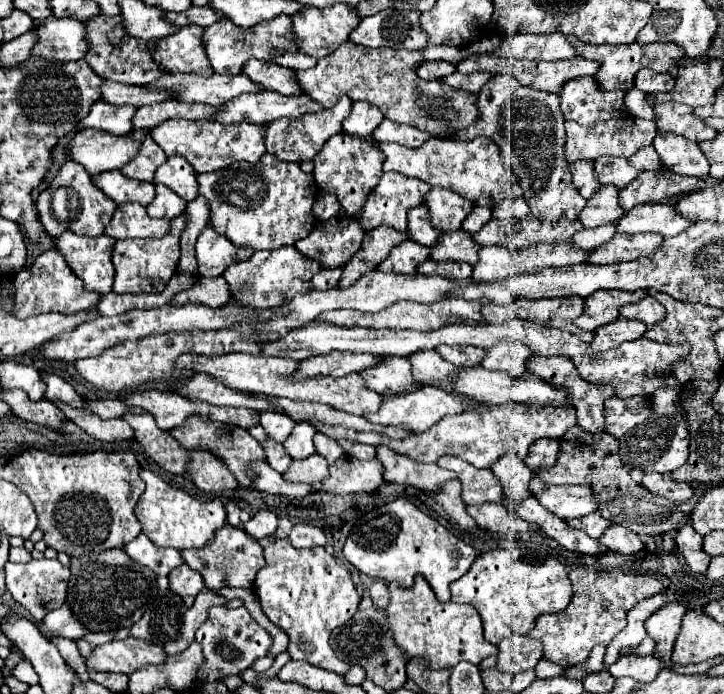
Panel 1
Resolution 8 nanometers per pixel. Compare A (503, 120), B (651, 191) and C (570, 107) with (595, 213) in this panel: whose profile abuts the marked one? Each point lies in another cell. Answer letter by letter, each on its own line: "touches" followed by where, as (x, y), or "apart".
A: touches (580, 213)
B: touches (618, 202)
C: apart

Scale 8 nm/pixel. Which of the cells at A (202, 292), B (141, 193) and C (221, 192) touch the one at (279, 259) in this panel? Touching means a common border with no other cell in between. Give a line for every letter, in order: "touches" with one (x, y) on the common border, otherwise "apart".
A: touches (228, 285)
B: apart
C: touches (275, 248)

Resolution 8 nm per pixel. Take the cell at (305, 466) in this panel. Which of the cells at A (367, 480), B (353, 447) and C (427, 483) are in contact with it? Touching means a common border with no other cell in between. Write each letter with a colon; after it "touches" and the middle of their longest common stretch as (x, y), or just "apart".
A: touches (326, 477)
B: apart
C: apart

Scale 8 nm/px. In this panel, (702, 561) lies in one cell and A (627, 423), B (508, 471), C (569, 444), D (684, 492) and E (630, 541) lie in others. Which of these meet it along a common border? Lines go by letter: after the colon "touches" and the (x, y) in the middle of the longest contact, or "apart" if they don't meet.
A: apart
B: apart
C: touches (682, 525)
D: apart
E: apart

